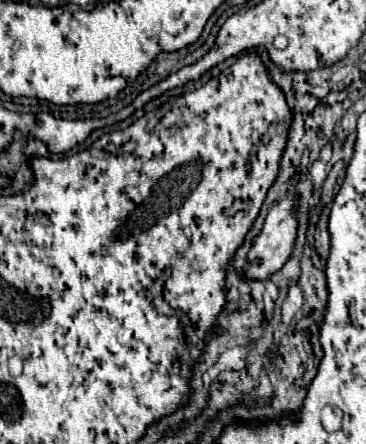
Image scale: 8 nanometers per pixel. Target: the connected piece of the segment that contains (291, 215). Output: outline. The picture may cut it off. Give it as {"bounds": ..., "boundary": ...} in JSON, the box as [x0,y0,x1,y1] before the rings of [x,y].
{"bounds":[245,192,297,280],"boundary":[[[289,192],[281,202],[277,202],[267,218],[265,224],[259,232],[259,236],[253,240],[253,246],[247,252],[247,266],[245,266],[245,276],[251,280],[267,280],[271,274],[275,274],[291,256],[291,248],[297,236],[297,218],[295,218],[295,200],[297,194]]]}

